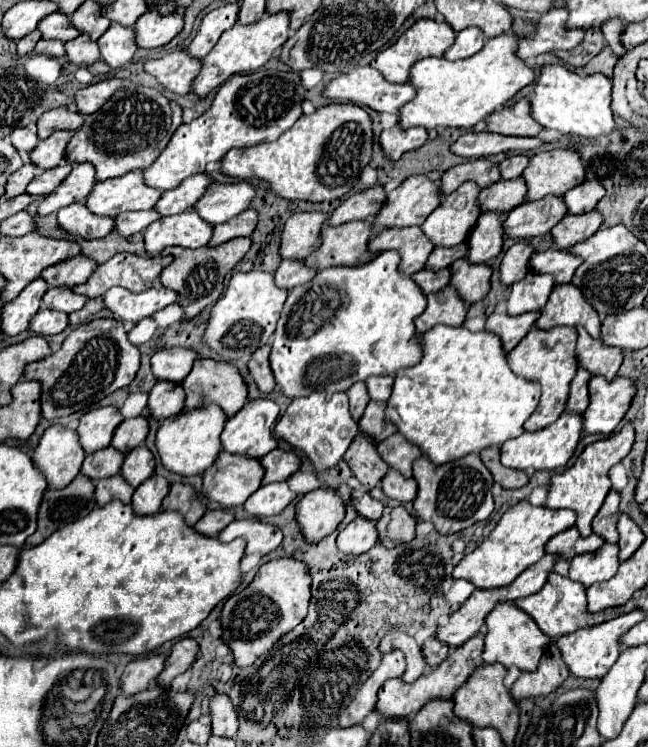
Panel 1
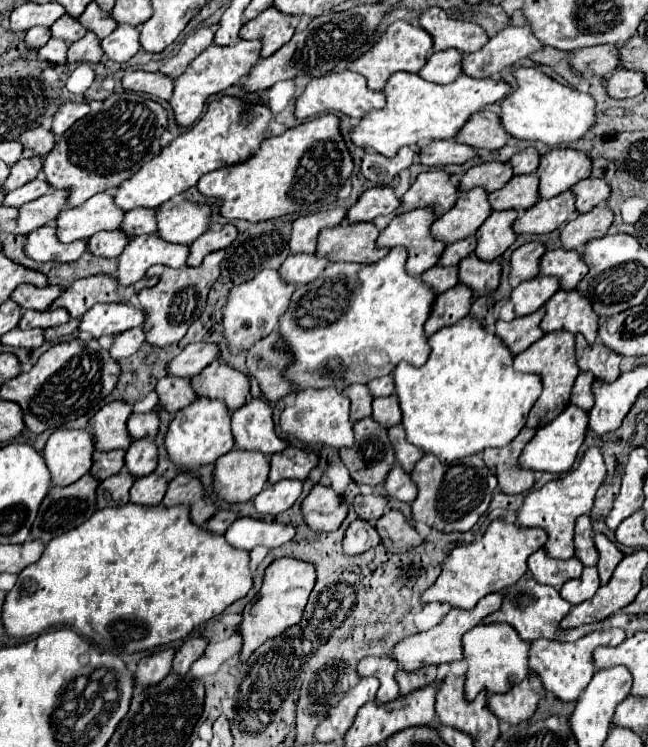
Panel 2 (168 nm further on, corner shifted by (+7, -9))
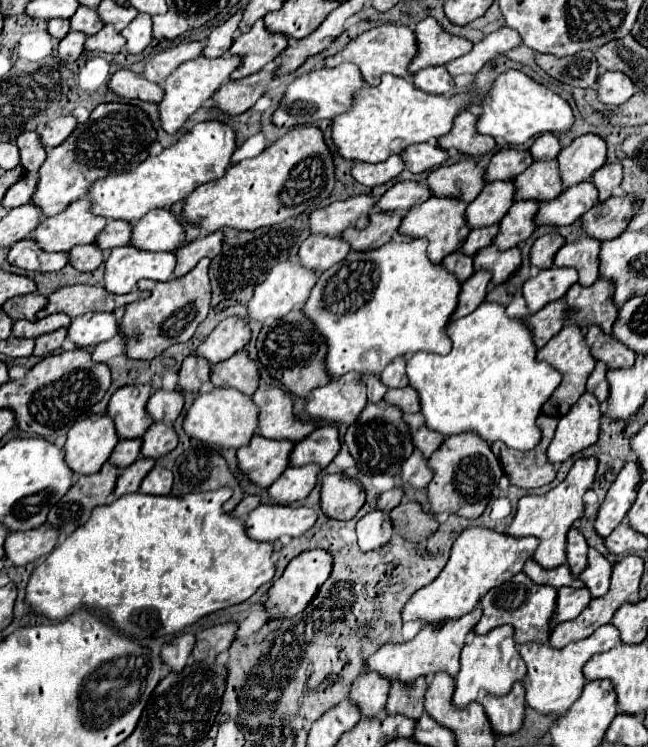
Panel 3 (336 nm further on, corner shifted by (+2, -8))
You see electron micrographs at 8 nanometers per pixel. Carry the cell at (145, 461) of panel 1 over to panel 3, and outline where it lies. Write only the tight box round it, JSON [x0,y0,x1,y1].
[142,422,178,458]

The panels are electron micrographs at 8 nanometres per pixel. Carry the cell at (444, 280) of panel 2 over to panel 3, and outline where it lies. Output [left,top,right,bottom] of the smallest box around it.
[442,250,474,282]

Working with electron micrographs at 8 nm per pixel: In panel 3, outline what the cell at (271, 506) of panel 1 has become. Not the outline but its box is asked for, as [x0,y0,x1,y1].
[268,464,322,504]

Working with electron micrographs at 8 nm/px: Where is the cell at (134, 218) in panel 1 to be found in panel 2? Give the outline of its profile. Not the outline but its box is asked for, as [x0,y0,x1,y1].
[87,229,131,257]

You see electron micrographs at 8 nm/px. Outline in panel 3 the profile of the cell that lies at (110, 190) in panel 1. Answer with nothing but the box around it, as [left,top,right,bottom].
[32,198,106,252]

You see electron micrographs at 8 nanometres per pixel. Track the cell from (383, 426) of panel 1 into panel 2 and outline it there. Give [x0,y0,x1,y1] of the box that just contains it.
[373,395,401,429]

